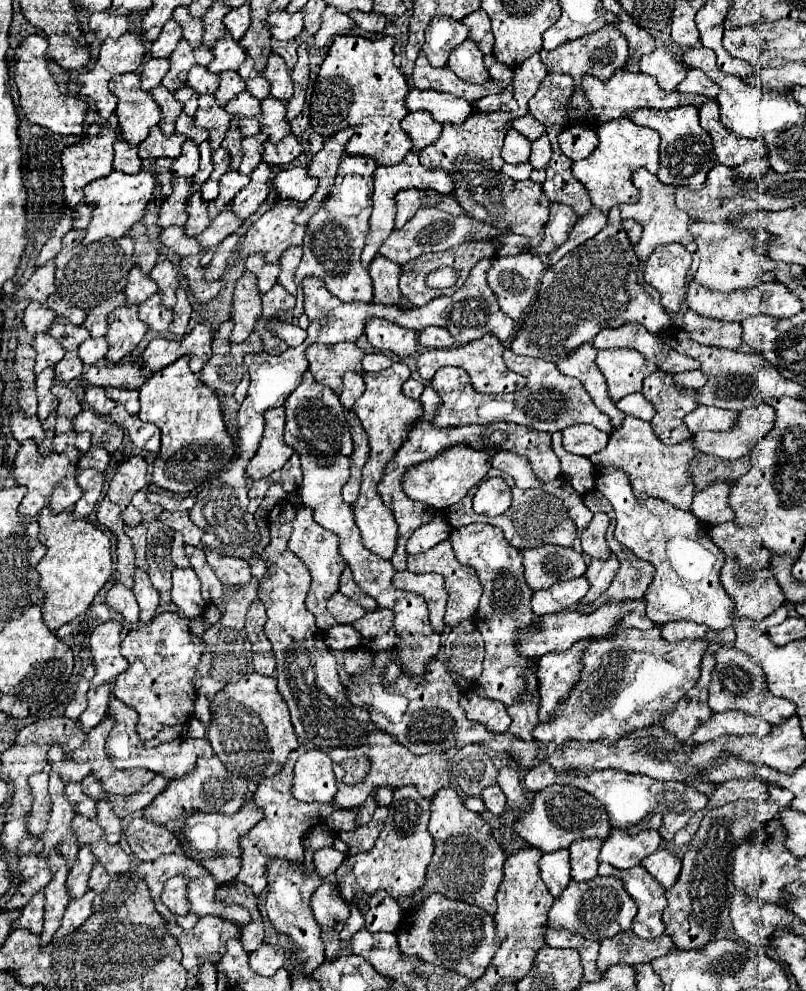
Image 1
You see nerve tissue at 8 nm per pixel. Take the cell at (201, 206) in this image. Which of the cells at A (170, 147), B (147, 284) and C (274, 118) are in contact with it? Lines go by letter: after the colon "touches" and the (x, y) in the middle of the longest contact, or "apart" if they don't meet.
A: apart
B: apart
C: apart

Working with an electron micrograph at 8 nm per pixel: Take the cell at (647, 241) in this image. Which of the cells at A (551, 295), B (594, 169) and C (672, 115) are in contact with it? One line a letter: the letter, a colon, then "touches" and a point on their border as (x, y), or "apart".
A: touches (637, 256)
B: touches (635, 185)
C: touches (664, 182)

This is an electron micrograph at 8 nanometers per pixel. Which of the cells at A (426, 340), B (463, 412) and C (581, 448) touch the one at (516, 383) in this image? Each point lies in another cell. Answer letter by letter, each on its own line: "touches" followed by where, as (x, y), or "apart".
A: touches (436, 348)
B: touches (463, 370)
C: apart

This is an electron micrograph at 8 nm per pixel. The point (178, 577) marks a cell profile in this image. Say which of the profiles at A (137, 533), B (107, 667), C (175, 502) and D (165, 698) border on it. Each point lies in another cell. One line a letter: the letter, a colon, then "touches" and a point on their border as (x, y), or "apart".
A: apart
B: apart
C: apart
D: touches (184, 615)

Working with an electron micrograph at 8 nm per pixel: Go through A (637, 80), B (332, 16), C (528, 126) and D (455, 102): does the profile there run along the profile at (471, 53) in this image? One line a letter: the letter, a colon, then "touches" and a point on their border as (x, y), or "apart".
A: apart
B: apart
C: apart
D: apart

